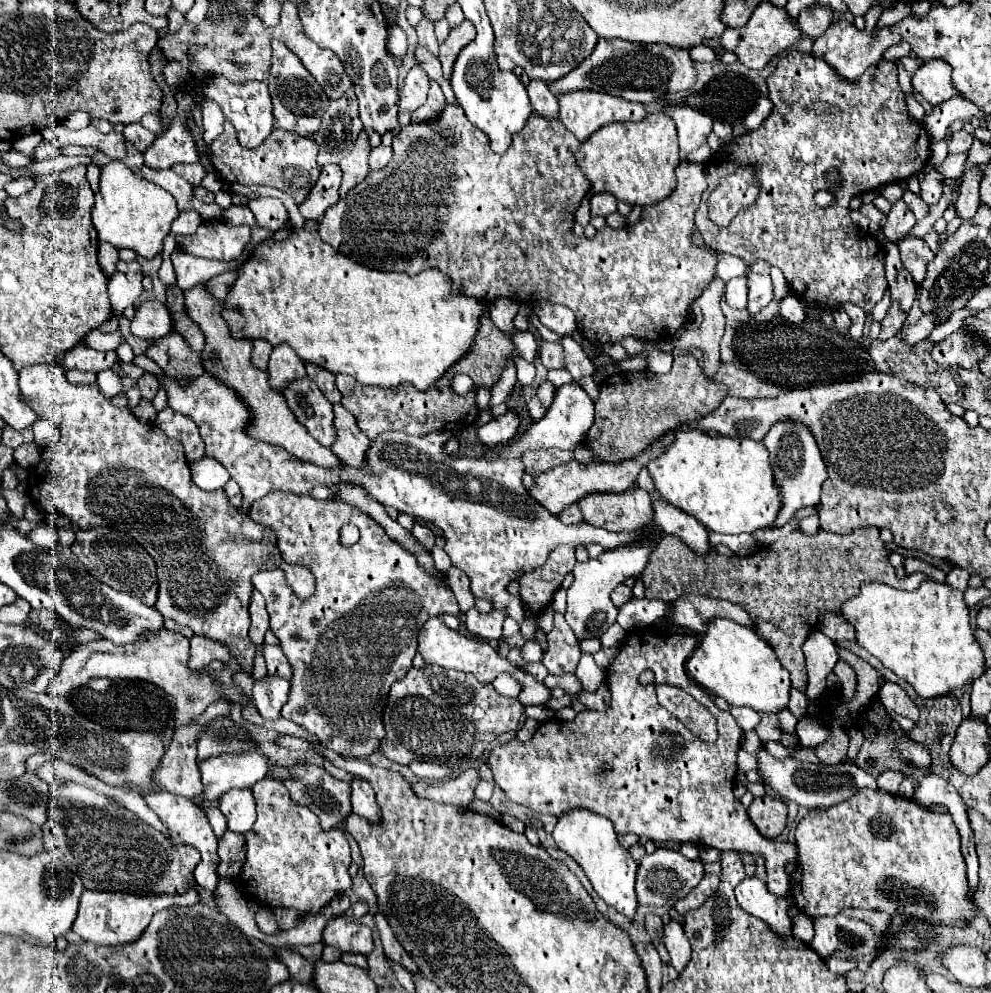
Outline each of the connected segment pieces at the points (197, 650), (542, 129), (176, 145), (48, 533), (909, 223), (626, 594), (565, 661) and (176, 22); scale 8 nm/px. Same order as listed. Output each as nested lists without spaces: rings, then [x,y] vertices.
[[[193,636],[191,640],[191,652],[189,652],[189,666],[191,668],[203,668],[213,660],[219,660],[223,664],[231,662],[231,656],[227,654],[227,648],[219,646],[217,642],[211,642],[203,636]]]
[[[447,104],[447,110],[443,110],[443,118],[435,124],[409,124],[405,128],[401,128],[401,132],[395,136],[393,140],[393,160],[379,172],[369,172],[367,178],[355,186],[353,190],[347,192],[345,198],[341,198],[335,206],[331,206],[319,226],[319,234],[323,240],[327,240],[329,244],[333,244],[339,252],[343,252],[345,256],[349,256],[351,260],[375,268],[375,270],[395,270],[395,272],[407,272],[407,274],[419,274],[425,268],[437,268],[439,272],[443,272],[453,286],[453,294],[465,294],[465,296],[473,296],[479,298],[481,302],[491,302],[495,298],[509,298],[509,300],[549,300],[553,304],[561,304],[567,306],[575,312],[577,316],[577,326],[579,332],[591,340],[591,342],[599,342],[599,344],[613,344],[613,342],[621,342],[621,338],[633,336],[633,338],[641,338],[647,342],[657,342],[657,340],[669,340],[675,336],[675,332],[683,326],[689,306],[691,302],[703,292],[703,286],[707,286],[707,282],[711,282],[711,278],[715,276],[715,266],[717,266],[717,256],[712,250],[697,248],[691,242],[691,230],[693,230],[693,216],[695,210],[699,206],[699,198],[703,194],[703,190],[707,188],[705,182],[705,164],[703,162],[687,162],[683,160],[677,166],[677,188],[675,192],[671,192],[671,196],[667,196],[665,200],[643,208],[643,214],[647,214],[641,222],[619,228],[609,228],[605,226],[603,230],[599,230],[595,234],[595,238],[585,238],[585,236],[575,236],[573,234],[573,218],[575,212],[581,204],[583,192],[589,192],[589,180],[587,176],[581,172],[581,168],[577,166],[575,160],[575,152],[579,150],[581,142],[567,130],[561,126],[561,122],[557,120],[547,120],[541,118],[537,112],[531,114],[527,126],[515,134],[511,146],[507,148],[507,152],[503,156],[497,156],[491,152],[491,148],[487,146],[487,136],[467,120],[467,116],[463,114],[461,106],[451,106]]]
[[[185,92],[175,94],[179,102],[177,116],[169,128],[167,134],[161,134],[147,150],[145,150],[145,166],[153,170],[163,170],[171,168],[175,164],[189,164],[189,162],[199,162],[197,156],[197,146],[191,138],[191,134],[185,128],[187,112],[193,106],[193,96]]]
[[[49,524],[49,526],[39,526],[35,528],[31,534],[29,534],[31,542],[35,542],[37,546],[41,548],[49,548],[49,546],[55,546],[59,542],[57,538],[57,526],[55,524]]]
[[[899,200],[897,204],[891,206],[891,210],[887,214],[887,222],[883,224],[881,232],[883,232],[883,236],[885,236],[887,242],[897,242],[899,238],[903,238],[903,236],[909,234],[909,230],[913,228],[915,222],[917,220],[915,220],[913,212],[905,206],[903,200]]]
[[[619,584],[619,586],[611,592],[611,600],[613,600],[613,604],[615,604],[617,608],[621,608],[631,596],[633,596],[633,594],[631,594],[631,588],[625,586],[625,584]]]
[[[555,612],[553,628],[547,634],[547,644],[549,644],[549,648],[543,656],[543,664],[547,666],[547,670],[555,676],[575,672],[575,666],[581,658],[579,640],[575,640],[563,614],[559,614],[559,612]]]
[[[171,10],[167,18],[169,18],[169,34],[177,34],[179,28],[185,24],[185,14],[179,14],[177,10]]]

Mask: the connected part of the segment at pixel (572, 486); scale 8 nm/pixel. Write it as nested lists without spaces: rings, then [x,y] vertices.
[[[667,434],[663,440],[655,442],[655,446],[651,446],[651,450],[647,450],[647,454],[641,454],[641,458],[631,460],[631,462],[621,462],[621,464],[611,464],[611,462],[591,462],[591,464],[581,464],[577,460],[571,460],[567,464],[555,466],[551,470],[541,472],[535,478],[533,488],[529,490],[529,494],[535,498],[535,502],[539,502],[543,508],[547,508],[551,514],[559,516],[563,512],[565,506],[575,504],[577,500],[585,498],[587,494],[593,492],[627,492],[633,488],[639,470],[651,460],[655,458],[655,454],[659,454],[659,450],[663,450],[663,446],[667,446],[667,442],[671,440],[671,434]]]

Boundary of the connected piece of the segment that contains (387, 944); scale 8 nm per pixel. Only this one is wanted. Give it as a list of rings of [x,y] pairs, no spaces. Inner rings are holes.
[[[377,914],[377,916],[375,916],[375,922],[377,922],[379,934],[381,934],[381,942],[383,942],[383,948],[385,948],[385,954],[389,956],[389,960],[393,960],[395,964],[399,964],[399,966],[407,968],[409,972],[417,974],[417,972],[419,972],[417,964],[411,960],[411,956],[409,956],[409,954],[403,950],[403,946],[397,942],[397,938],[393,936],[391,926],[387,924],[385,916],[383,916],[383,914]]]

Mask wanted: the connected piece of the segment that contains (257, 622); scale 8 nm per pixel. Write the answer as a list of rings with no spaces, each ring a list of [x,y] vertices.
[[[257,590],[251,596],[249,614],[251,614],[251,640],[253,640],[253,644],[261,646],[263,634],[269,630],[269,614],[265,610],[265,600],[261,598],[261,594]]]

